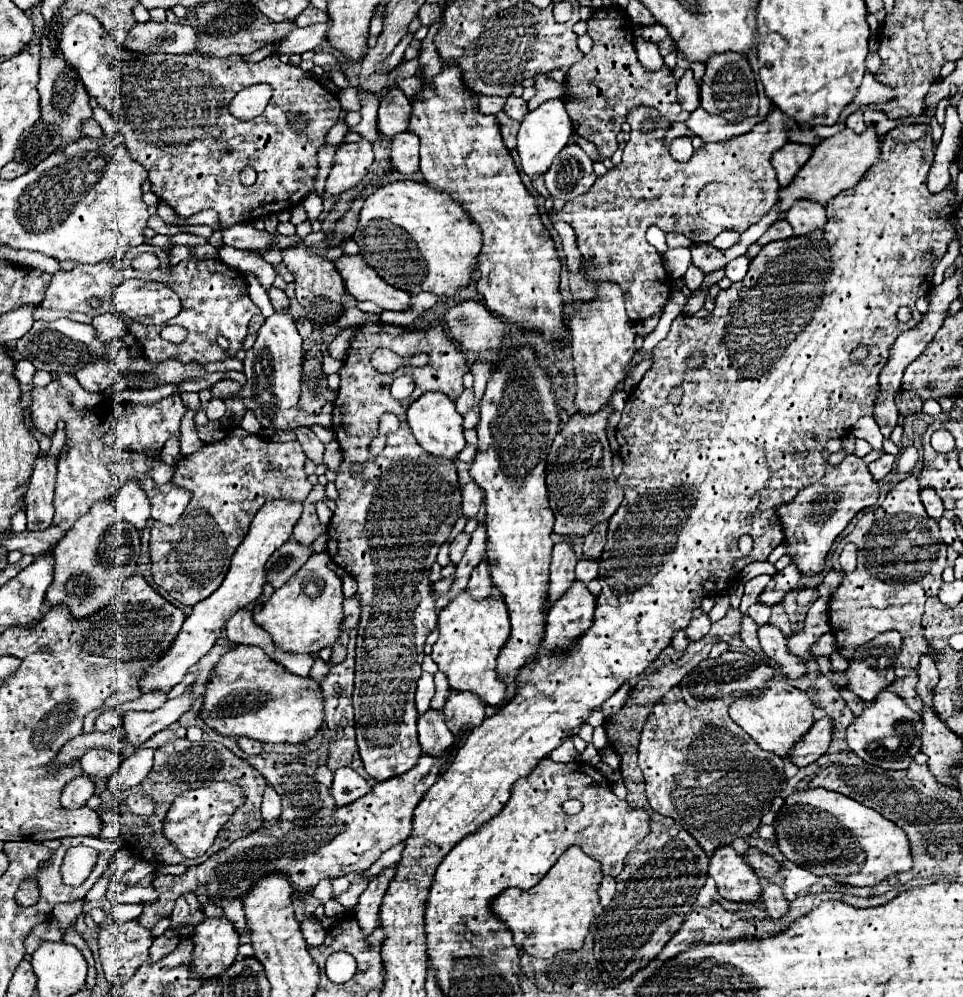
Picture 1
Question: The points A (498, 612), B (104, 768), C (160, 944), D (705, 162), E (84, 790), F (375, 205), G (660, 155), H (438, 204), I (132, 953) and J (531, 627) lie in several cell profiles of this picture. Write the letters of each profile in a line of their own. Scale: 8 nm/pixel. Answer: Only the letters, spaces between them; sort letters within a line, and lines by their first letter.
A
B
C
D G
E
F H
I
J

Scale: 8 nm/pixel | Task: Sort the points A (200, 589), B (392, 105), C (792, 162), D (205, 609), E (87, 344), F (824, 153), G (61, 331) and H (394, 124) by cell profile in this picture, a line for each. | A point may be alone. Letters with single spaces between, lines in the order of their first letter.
A
B H
C
D
E G
F

